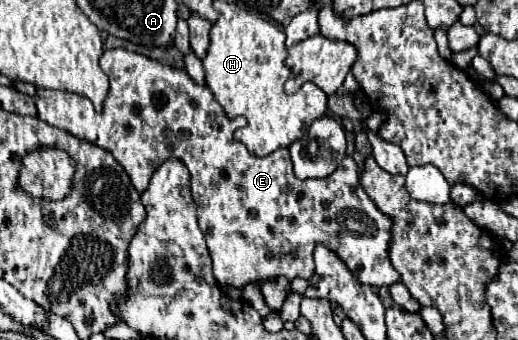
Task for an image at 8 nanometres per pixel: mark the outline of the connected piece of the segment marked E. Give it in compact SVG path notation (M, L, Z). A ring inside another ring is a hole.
M123 47L105 49L101 55L101 65L111 83L101 113L95 113L87 97L71 91L51 91L37 87L37 93L33 95L37 117L53 127L69 131L79 139L87 139L111 151L123 165L123 169L131 177L133 187L139 193L147 191L147 183L151 181L151 175L155 173L159 163L165 163L167 159L183 161L191 173L189 183L193 203L197 207L199 227L207 239L207 247L213 259L213 275L219 285L241 289L247 283L281 275L287 279L311 279L313 249L319 243L335 251L361 283L381 287L399 281L399 273L393 269L387 253L391 219L375 207L375 203L359 185L357 165L349 155L329 177L301 181L293 173L293 163L287 147L281 147L267 157L253 157L243 143L235 141L233 131L239 127L239 121L229 121L221 105L213 99L211 91L203 85L197 85L187 75L187 71L163 65L161 61L127 51Z

